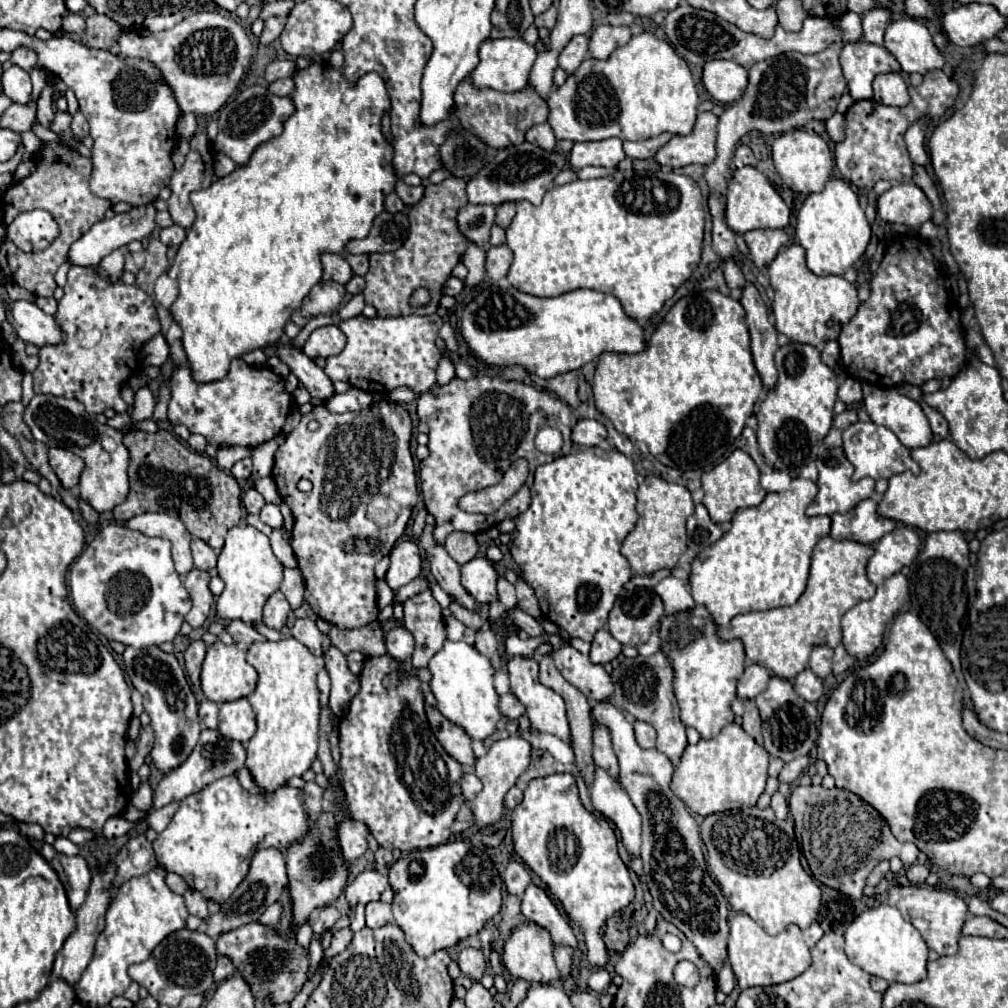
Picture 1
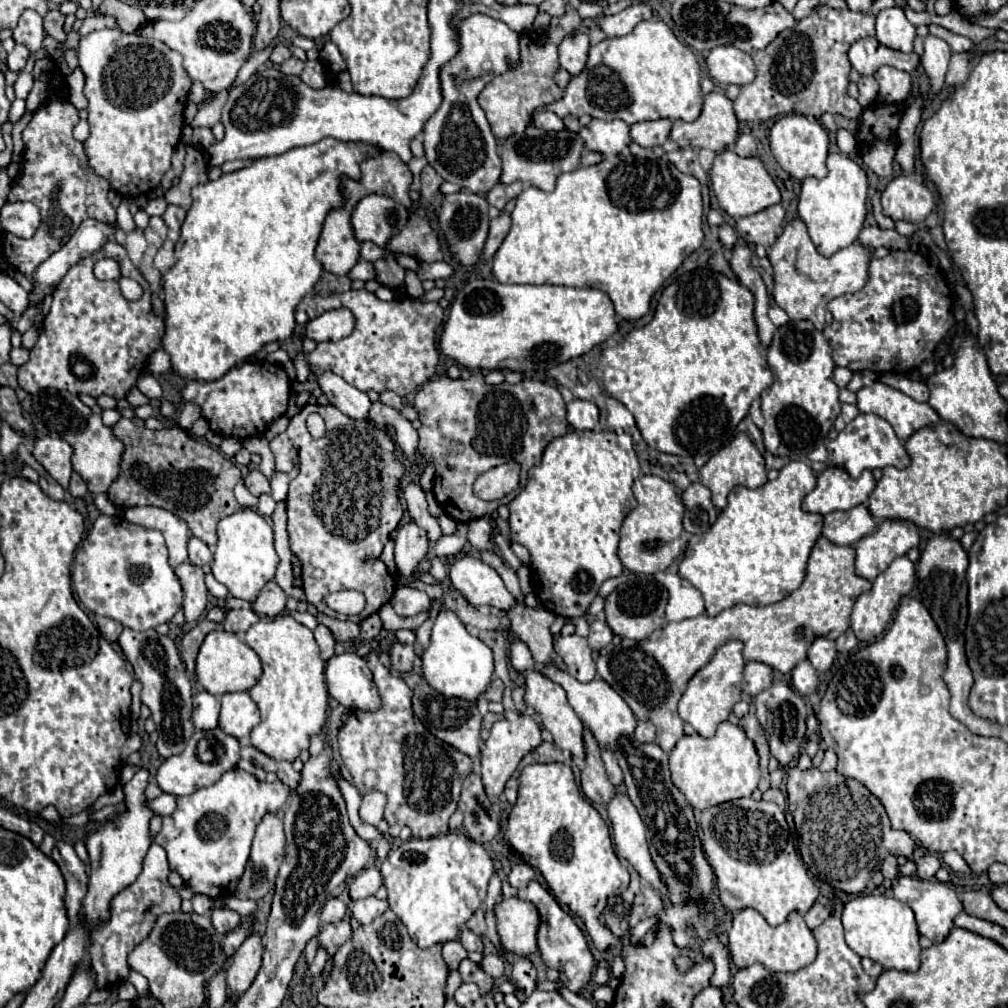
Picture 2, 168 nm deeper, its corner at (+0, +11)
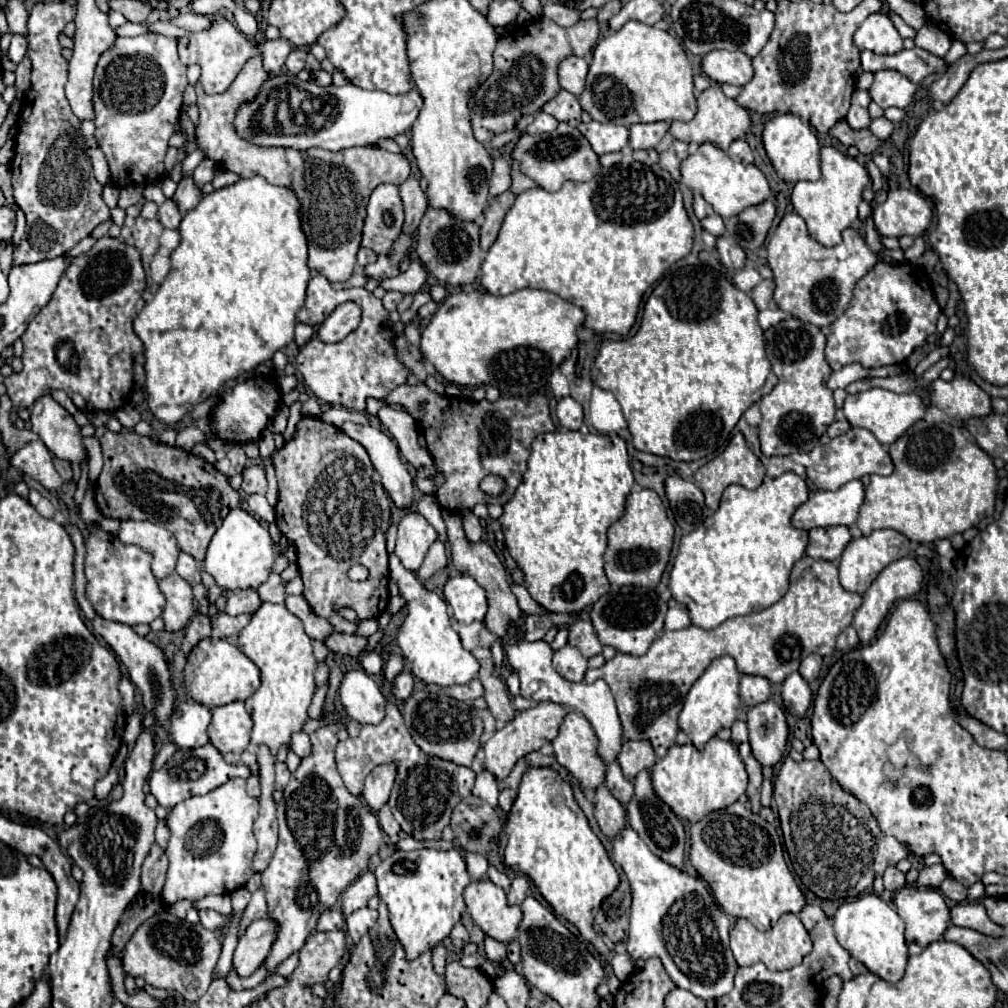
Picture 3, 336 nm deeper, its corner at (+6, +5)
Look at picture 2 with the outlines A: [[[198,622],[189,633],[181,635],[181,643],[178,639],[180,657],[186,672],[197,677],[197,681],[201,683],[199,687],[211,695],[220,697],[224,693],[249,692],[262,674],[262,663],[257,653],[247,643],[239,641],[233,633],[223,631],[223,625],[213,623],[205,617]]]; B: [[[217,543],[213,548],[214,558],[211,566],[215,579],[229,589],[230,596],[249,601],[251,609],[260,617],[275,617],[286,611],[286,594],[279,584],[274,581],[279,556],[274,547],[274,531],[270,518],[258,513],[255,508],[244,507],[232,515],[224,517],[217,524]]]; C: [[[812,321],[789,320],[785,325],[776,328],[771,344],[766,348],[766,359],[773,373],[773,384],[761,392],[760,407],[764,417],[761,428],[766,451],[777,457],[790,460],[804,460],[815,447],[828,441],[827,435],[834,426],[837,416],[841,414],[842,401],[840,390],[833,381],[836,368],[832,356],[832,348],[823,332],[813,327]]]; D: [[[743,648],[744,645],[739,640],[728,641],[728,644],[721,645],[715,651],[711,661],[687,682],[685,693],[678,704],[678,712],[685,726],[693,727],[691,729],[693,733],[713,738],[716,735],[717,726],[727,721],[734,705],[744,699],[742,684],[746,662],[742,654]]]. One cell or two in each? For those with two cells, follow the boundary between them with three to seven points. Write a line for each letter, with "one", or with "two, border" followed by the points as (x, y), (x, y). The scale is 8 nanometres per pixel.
A: two, border (219, 625), (211, 630), (200, 644), (195, 658), (194, 674)
B: two, border (273, 580), (270, 580), (250, 602)
C: one
D: one

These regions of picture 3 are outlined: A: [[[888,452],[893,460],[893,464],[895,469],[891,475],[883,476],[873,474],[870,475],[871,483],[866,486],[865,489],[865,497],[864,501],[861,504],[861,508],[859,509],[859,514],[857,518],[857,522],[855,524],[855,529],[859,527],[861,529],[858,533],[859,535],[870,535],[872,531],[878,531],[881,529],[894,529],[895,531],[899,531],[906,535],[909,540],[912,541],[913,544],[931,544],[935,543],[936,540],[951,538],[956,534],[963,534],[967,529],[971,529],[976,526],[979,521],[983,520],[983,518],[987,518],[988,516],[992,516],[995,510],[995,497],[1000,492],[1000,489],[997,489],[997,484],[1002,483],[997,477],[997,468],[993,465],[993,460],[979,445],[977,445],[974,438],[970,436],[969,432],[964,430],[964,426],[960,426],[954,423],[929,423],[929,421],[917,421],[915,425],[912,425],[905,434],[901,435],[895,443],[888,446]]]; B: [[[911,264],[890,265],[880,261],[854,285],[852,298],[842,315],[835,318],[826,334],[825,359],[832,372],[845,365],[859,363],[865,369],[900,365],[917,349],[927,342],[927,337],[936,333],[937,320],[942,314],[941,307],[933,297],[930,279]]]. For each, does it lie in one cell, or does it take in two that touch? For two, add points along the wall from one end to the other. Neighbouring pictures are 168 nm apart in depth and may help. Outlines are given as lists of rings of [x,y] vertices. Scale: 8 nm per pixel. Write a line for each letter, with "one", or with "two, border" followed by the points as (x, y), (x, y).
A: one
B: one

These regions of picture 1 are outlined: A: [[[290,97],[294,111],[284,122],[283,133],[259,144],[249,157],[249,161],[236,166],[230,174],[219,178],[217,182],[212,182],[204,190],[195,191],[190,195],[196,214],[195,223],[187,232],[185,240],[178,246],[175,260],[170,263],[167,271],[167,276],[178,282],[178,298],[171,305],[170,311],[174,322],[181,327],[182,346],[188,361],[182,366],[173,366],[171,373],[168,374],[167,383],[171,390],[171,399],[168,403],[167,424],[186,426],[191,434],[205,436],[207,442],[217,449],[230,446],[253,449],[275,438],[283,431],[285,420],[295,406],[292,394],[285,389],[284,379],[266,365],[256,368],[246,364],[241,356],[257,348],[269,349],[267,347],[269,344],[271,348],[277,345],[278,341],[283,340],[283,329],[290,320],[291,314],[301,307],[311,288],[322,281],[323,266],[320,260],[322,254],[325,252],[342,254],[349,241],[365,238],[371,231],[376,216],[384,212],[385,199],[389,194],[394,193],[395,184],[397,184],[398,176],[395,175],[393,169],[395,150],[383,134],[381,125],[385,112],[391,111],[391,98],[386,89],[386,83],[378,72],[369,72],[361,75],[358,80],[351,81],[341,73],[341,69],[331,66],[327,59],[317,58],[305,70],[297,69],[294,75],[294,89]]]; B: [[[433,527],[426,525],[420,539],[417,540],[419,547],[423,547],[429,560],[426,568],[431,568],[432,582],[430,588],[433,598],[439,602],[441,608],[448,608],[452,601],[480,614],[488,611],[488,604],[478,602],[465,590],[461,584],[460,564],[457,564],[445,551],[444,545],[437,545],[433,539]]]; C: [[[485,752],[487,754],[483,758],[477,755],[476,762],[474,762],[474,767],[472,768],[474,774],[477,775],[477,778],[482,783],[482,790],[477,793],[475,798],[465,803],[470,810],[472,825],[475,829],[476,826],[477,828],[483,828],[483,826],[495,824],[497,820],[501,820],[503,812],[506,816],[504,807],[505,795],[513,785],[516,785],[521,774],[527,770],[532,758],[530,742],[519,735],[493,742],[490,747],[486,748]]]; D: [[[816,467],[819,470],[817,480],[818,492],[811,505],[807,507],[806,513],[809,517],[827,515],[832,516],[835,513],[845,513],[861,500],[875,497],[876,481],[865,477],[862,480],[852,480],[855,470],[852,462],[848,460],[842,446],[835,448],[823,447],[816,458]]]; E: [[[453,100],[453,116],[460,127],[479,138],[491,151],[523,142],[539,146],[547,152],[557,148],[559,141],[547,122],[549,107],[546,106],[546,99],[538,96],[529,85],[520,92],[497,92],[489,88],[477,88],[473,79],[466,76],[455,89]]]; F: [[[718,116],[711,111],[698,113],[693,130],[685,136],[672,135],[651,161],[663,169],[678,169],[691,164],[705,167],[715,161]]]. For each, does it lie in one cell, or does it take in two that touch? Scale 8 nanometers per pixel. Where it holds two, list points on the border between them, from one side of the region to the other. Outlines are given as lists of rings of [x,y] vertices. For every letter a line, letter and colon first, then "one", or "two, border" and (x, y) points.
A: two, border (240, 357), (229, 363), (222, 377), (205, 382), (199, 382), (192, 376), (188, 362)
B: two, border (432, 581), (436, 582), (453, 600)
C: one
D: one
E: two, border (546, 122), (530, 127), (524, 133), (526, 141)
F: one

